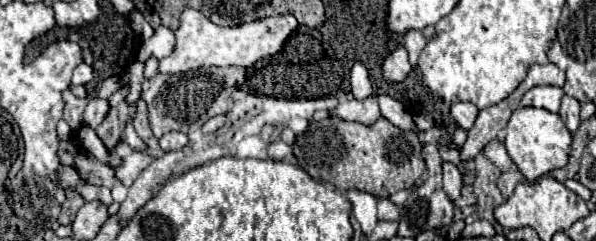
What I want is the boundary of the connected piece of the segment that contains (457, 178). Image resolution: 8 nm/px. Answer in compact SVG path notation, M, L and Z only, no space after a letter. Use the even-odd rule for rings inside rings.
M444 163L444 191L446 191L446 195L454 201L460 197L460 189L462 189L462 175L460 175L458 167L452 163Z

